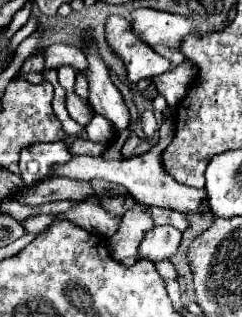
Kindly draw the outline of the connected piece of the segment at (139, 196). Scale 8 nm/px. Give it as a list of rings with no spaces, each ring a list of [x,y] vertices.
[[[164,119],[158,133],[160,133],[160,141],[144,155],[130,157],[130,159],[106,159],[106,157],[80,155],[80,157],[72,157],[72,161],[66,163],[66,165],[58,165],[58,169],[54,169],[54,175],[56,177],[70,177],[70,179],[78,179],[78,181],[106,179],[110,183],[124,185],[128,189],[128,193],[140,203],[158,205],[158,207],[174,209],[174,211],[180,211],[180,213],[188,213],[188,211],[198,213],[198,211],[202,211],[202,201],[206,201],[206,191],[180,185],[170,175],[164,175],[162,169],[160,169],[160,153],[170,145],[170,141],[174,137],[174,121]]]

